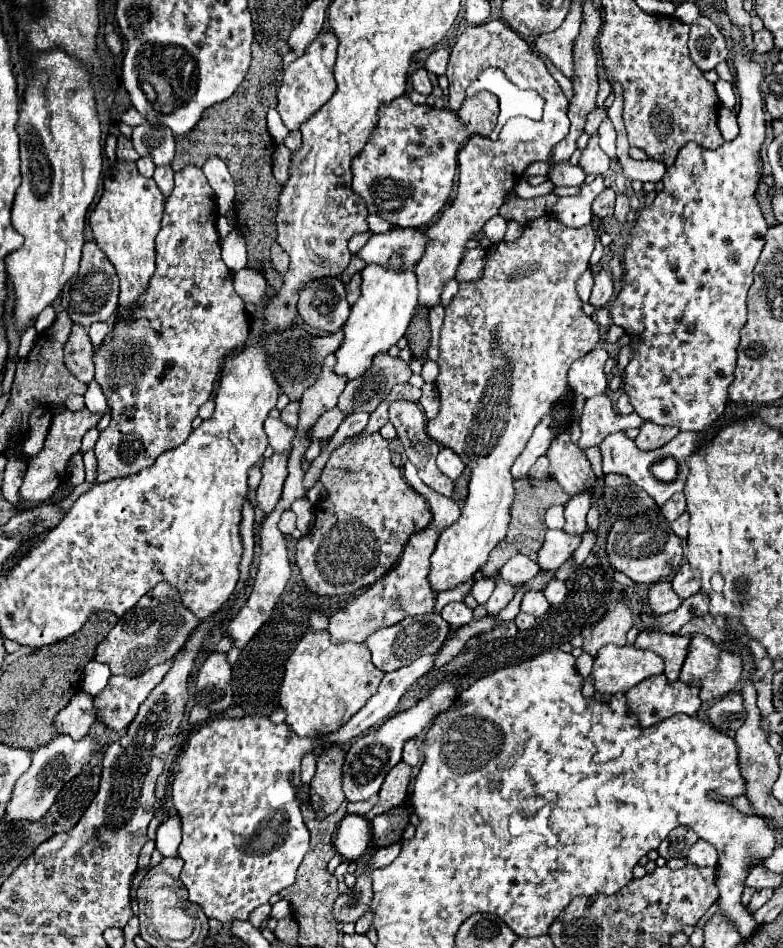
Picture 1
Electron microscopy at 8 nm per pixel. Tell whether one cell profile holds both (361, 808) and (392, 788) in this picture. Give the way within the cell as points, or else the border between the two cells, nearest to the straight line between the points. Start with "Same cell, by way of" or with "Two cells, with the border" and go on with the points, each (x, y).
Two cells, with the border (364, 816), (378, 803), (378, 795)

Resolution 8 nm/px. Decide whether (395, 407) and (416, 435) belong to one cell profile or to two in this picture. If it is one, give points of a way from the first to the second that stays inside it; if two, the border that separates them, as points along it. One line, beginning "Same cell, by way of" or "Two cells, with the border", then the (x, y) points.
Same cell, by way of (407, 412)

